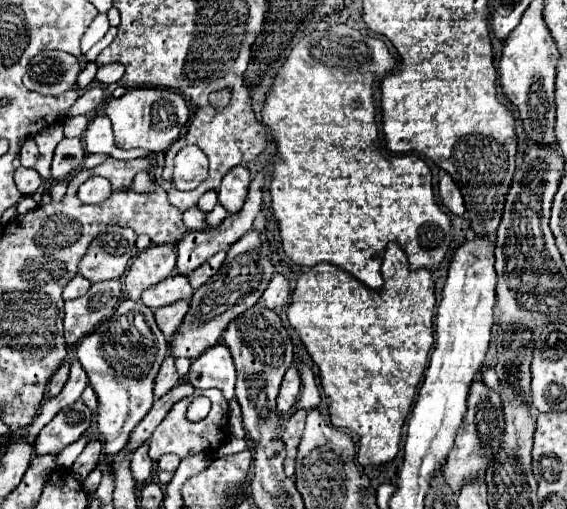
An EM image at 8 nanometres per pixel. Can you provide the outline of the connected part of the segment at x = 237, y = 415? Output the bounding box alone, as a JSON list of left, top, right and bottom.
[229,398,245,438]

